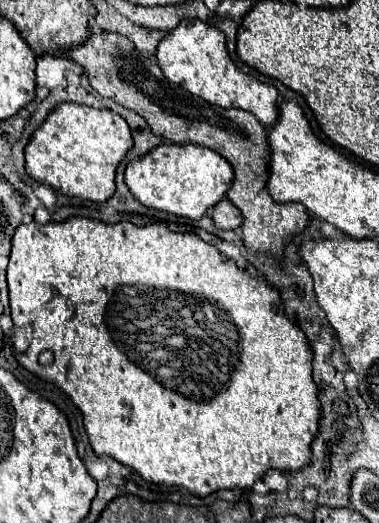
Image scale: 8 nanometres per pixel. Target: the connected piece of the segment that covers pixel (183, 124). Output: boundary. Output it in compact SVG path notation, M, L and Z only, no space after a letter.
M113 31L91 33L85 43L63 49L63 55L83 69L91 87L101 97L113 99L115 103L141 115L155 135L171 143L203 145L231 163L235 177L227 199L243 213L241 231L249 251L269 251L275 257L281 257L289 237L305 229L309 219L305 207L301 203L279 205L265 189L265 169L269 165L267 131L251 113L243 109L221 109L217 105L209 105L185 89L169 83L155 61L141 55L129 39Z

